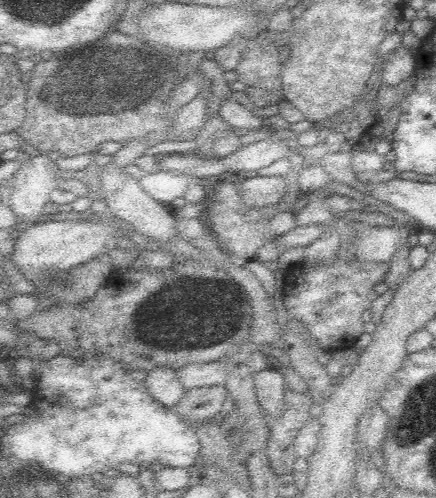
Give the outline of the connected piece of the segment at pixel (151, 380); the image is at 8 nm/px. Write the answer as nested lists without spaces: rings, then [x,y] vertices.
[[[155,366],[147,371],[143,383],[149,395],[164,406],[174,406],[185,391],[178,382],[176,371],[166,366]]]

